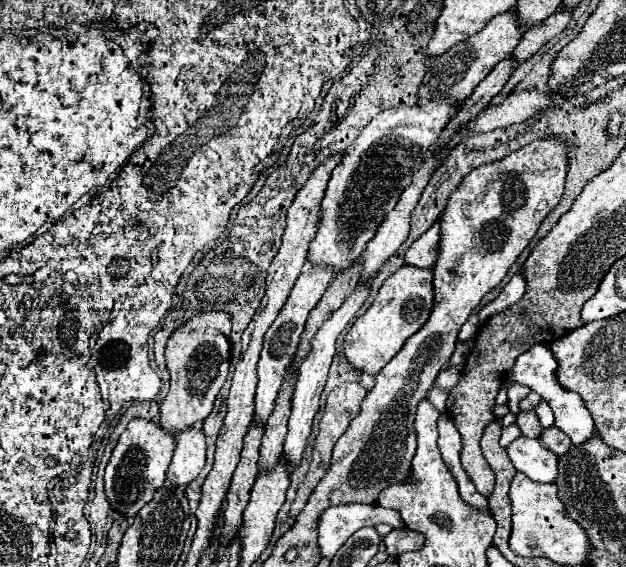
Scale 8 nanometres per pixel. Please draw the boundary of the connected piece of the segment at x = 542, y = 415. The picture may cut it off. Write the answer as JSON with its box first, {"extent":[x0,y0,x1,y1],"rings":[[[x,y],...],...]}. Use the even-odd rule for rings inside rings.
{"extent":[535,403,553,427],"rings":[[[541,403],[535,407],[535,413],[539,415],[539,421],[541,421],[541,427],[551,427],[553,425],[553,411],[549,407],[549,403]]]}

